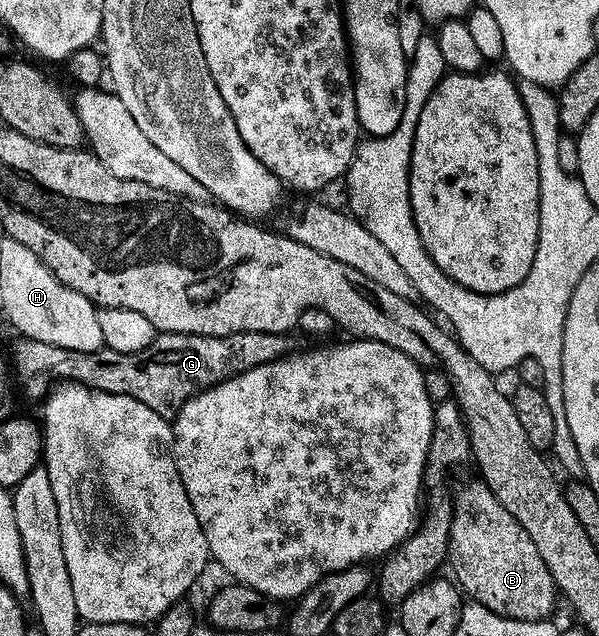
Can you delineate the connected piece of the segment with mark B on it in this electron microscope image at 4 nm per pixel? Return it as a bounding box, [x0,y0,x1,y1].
[447,478,558,620]

